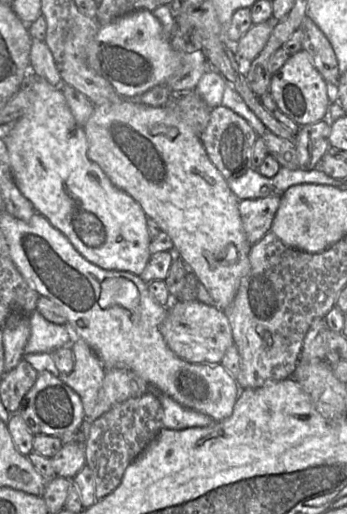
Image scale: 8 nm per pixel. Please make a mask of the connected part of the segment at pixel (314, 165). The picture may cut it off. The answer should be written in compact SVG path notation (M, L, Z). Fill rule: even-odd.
M328 119L314 124L300 126L295 136L295 150L299 169L310 171L318 169L322 157L330 148L331 123Z

